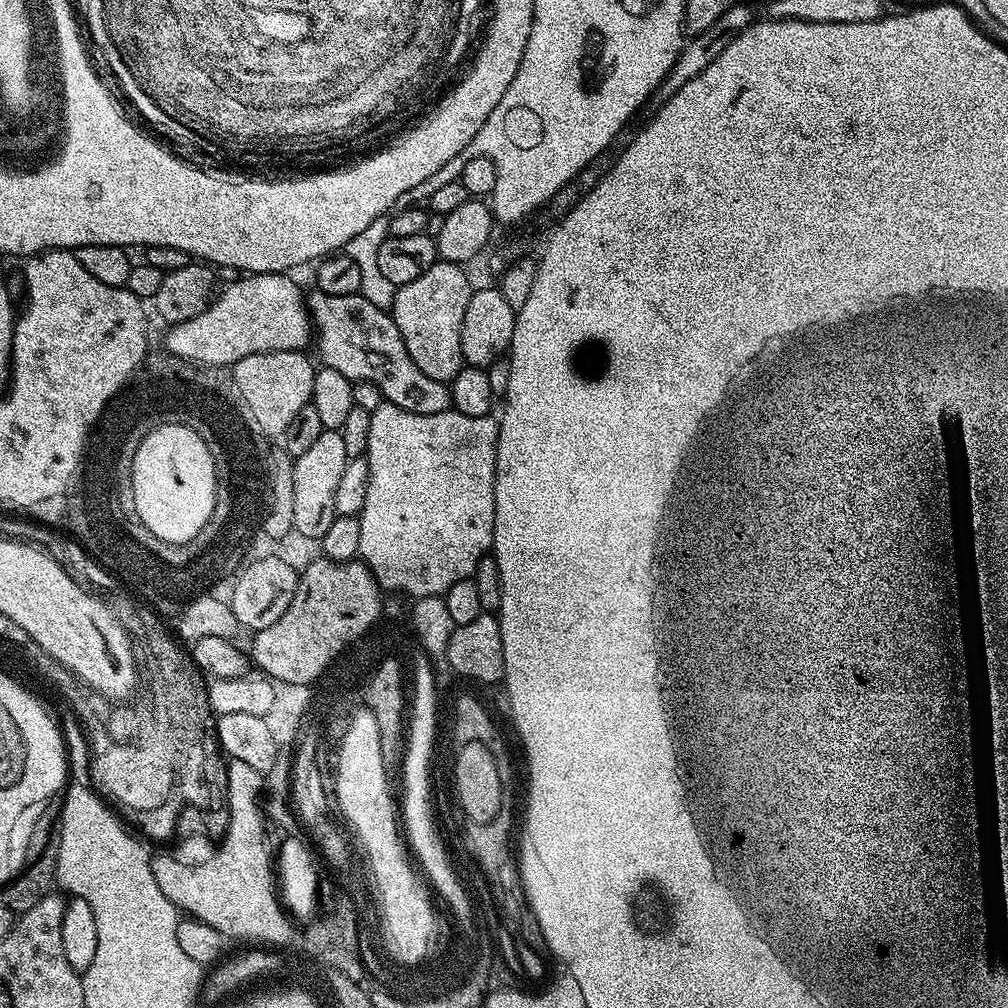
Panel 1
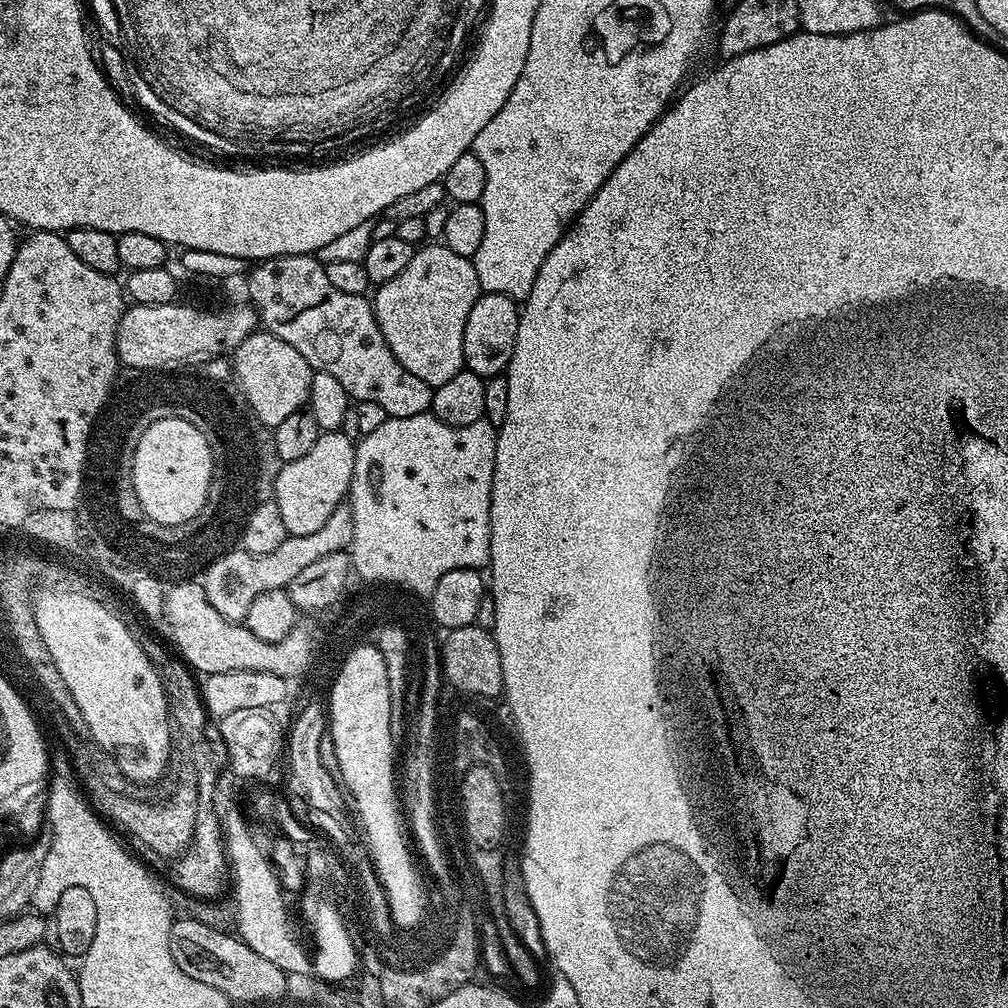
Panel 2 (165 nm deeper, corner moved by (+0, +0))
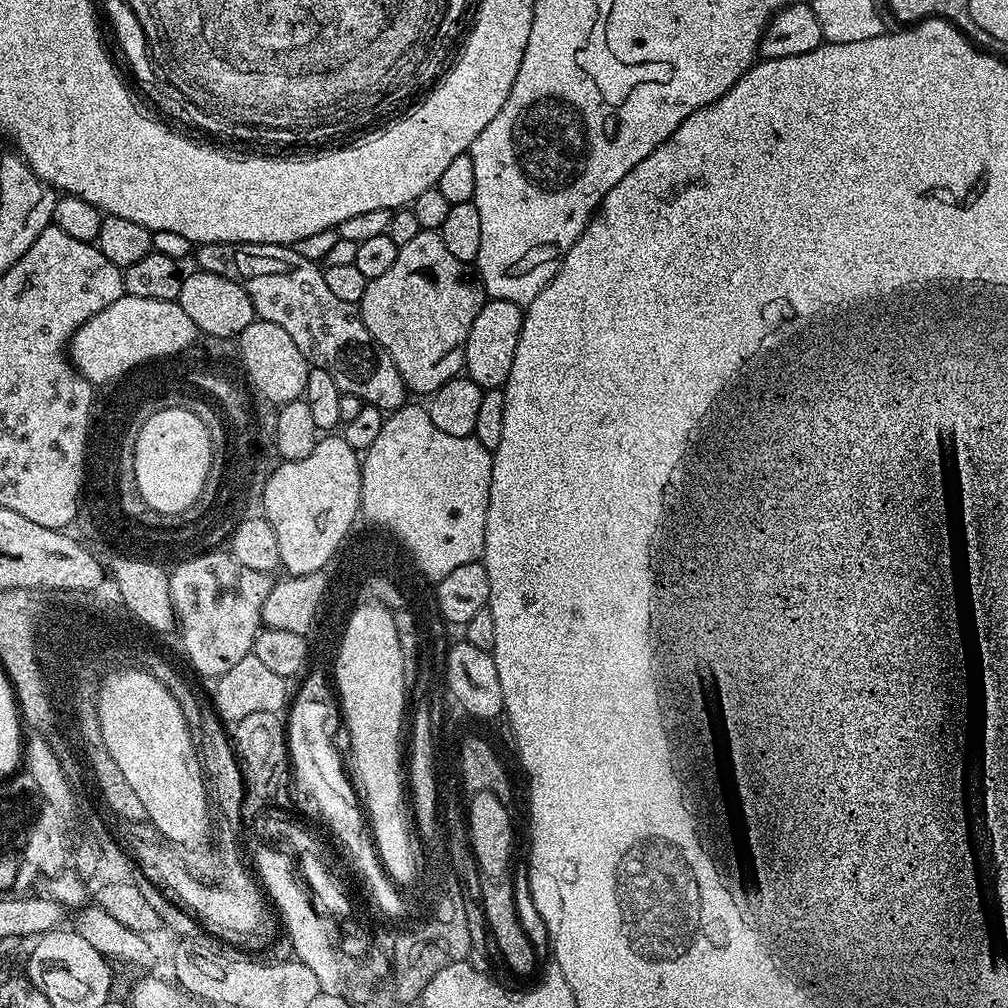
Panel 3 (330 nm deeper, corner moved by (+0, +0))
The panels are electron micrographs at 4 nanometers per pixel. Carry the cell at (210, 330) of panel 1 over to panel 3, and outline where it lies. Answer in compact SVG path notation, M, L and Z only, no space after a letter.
M125 294L106 310L94 314L72 336L76 364L88 372L92 380L104 380L125 372L128 364L155 362L159 355L172 348L183 348L188 340L197 343L198 331L182 306L174 300L134 298Z

